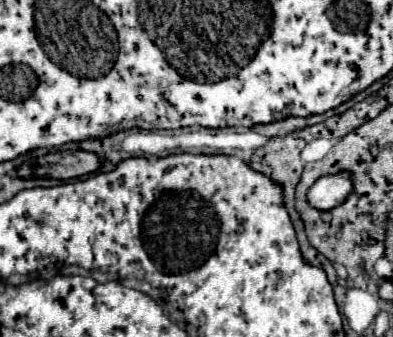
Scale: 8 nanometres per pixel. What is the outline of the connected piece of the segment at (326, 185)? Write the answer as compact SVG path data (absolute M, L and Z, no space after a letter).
M337 172L329 176L321 176L307 192L307 200L317 210L331 210L337 204L343 204L353 192L353 174Z

